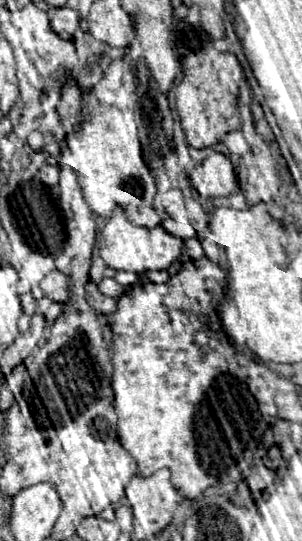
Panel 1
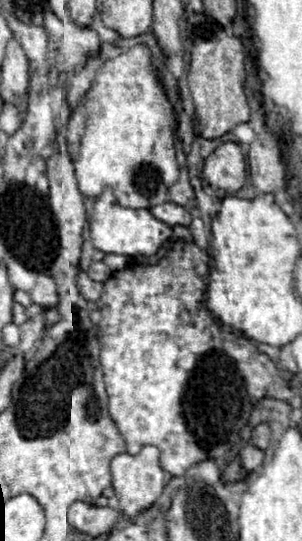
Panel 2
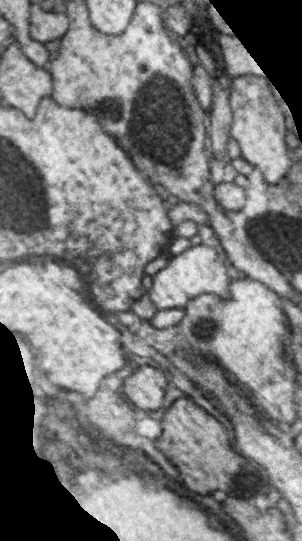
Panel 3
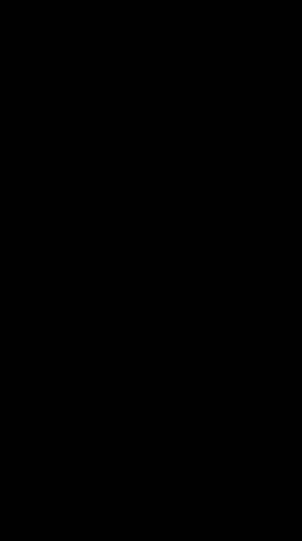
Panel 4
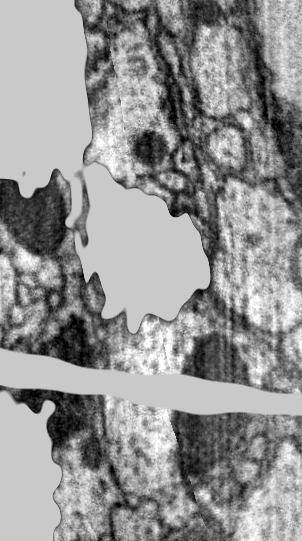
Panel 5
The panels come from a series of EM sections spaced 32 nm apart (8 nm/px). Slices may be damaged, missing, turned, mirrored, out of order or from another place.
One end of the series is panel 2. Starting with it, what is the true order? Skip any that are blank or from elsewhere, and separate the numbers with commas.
2, 5, 1, 3

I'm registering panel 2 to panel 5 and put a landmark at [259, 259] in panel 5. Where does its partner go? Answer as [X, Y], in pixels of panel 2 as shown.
[258, 274]

